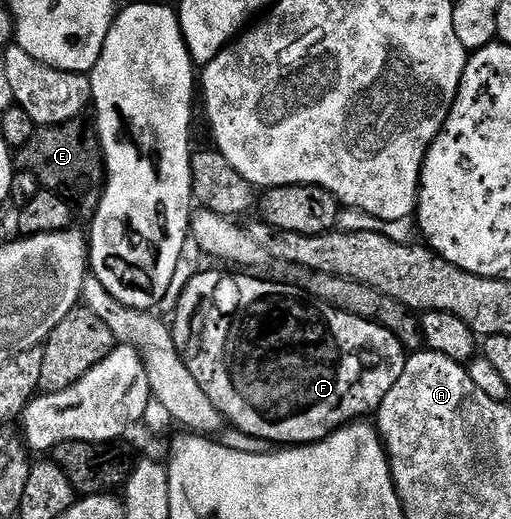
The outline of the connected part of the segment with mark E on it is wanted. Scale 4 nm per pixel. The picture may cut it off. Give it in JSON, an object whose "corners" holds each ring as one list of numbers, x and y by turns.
{"corners":[[72,121,61,123,57,127,43,127,40,132,39,137,33,143,25,146,23,152,18,152,18,166,24,172,33,173,42,188,54,191,56,195,62,195,64,199,74,204,78,210,80,207,83,211,98,212,99,200,103,197,105,186,105,156,94,126,87,124,86,127,83,121]]}

